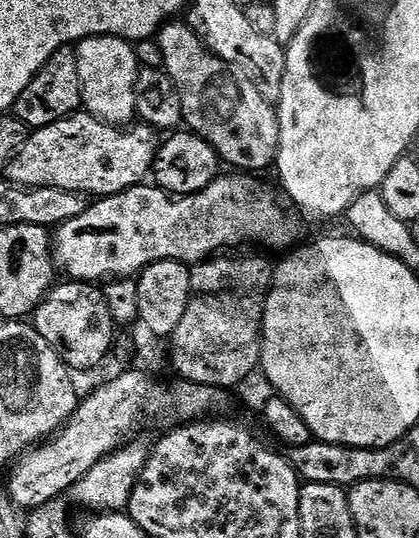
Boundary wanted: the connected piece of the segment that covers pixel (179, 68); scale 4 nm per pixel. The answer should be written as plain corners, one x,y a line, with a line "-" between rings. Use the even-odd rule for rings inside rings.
173,19
161,26
155,42
161,48
163,68
175,83
183,103
184,124
211,147
226,166
237,171
265,169
277,160
279,119
274,102
259,95
259,87
236,65
219,59
188,24

